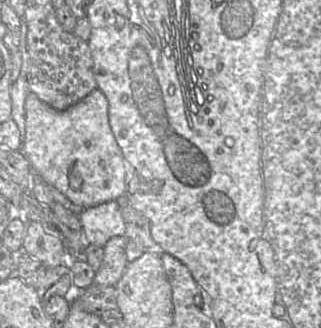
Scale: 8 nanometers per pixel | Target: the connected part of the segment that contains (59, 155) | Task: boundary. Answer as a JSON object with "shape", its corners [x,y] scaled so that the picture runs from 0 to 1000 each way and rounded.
{"shape":[[[308,268],[202,335],[156,326],[109,284],[93,280],[75,326],[78,418],[62,457],[90,491],[106,534],[143,561],[174,570],[224,619],[249,631],[302,628],[393,591],[393,497],[343,387],[336,305]]]}

